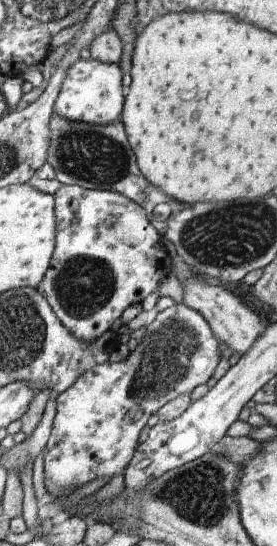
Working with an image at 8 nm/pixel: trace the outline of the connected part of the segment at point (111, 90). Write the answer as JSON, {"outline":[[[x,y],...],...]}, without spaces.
{"outline":[[[93,58],[75,60],[63,78],[56,99],[55,114],[69,121],[92,124],[110,124],[119,117],[123,109],[122,71],[119,65],[102,62]]]}

